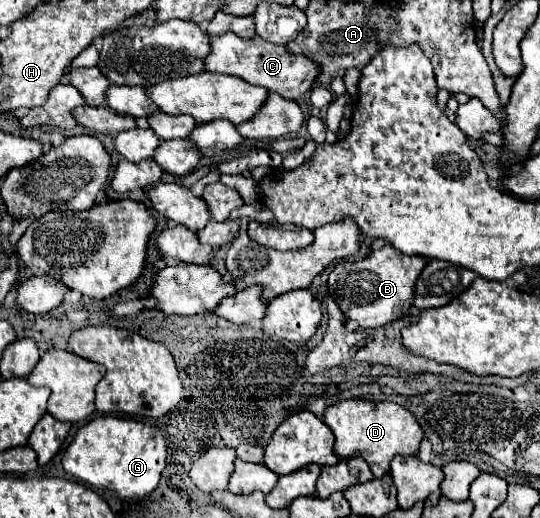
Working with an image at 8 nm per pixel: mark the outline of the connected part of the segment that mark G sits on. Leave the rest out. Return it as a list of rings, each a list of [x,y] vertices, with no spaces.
[[[98,416],[84,424],[62,456],[62,466],[74,478],[116,492],[121,499],[137,500],[154,492],[166,466],[166,440],[156,426],[132,418]]]

